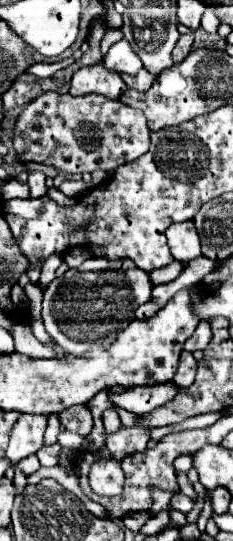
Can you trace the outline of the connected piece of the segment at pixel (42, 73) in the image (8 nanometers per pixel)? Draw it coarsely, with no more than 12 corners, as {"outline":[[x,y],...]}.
{"outline":[[72,58],[56,64],[34,64],[28,72],[36,78],[50,78],[54,72],[70,66]]}

